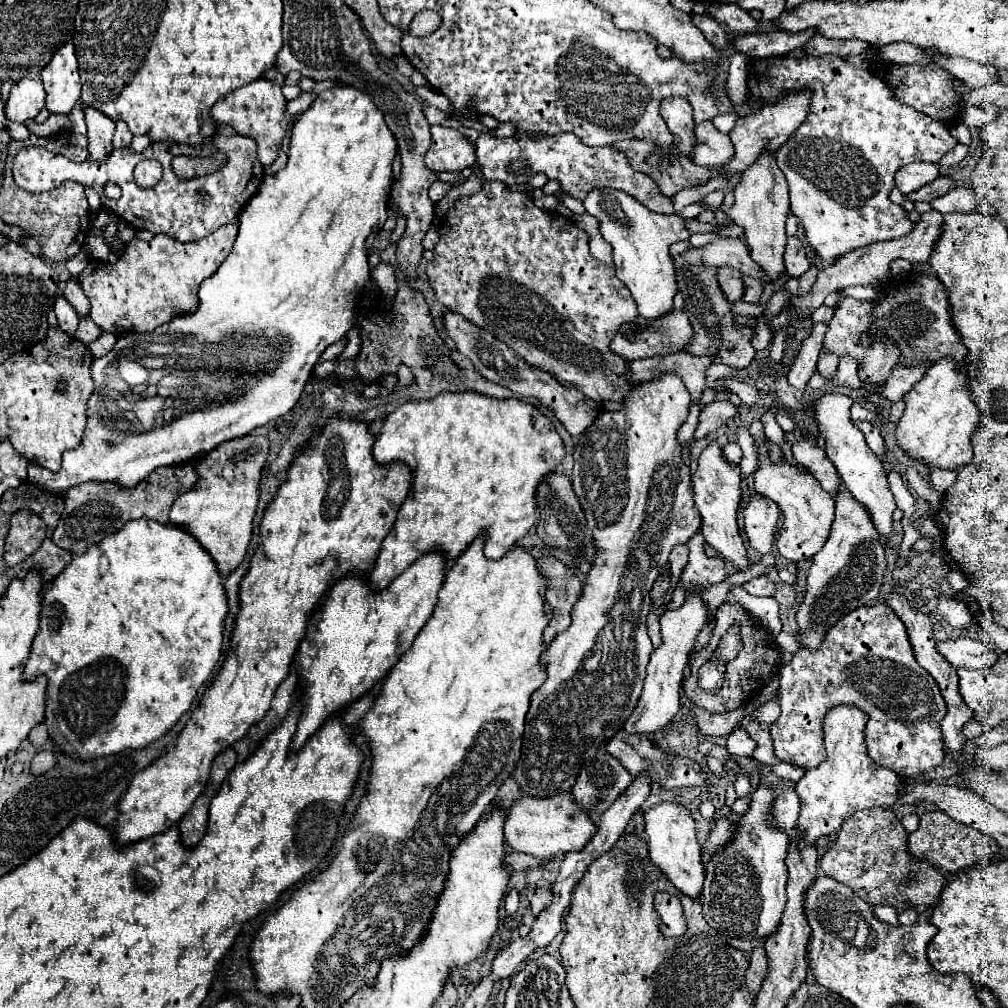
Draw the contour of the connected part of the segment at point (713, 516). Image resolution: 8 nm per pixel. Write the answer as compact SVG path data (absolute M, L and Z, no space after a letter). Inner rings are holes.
M716 443L708 445L700 459L698 459L698 469L692 473L692 491L694 491L694 501L696 507L702 515L702 527L700 533L704 535L706 543L710 543L722 557L732 563L738 571L744 571L748 567L748 557L746 557L746 547L742 543L742 537L738 533L738 523L736 523L736 513L740 505L740 467L728 465L722 459L722 451Z

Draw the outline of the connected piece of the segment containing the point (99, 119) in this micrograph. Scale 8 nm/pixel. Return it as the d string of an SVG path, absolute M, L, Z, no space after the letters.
M82 107L86 125L88 125L88 151L90 159L102 161L112 151L112 135L114 135L114 121L106 117L102 111L94 107Z

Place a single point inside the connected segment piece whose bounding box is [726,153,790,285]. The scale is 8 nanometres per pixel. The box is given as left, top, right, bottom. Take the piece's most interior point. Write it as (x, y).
(761, 204)

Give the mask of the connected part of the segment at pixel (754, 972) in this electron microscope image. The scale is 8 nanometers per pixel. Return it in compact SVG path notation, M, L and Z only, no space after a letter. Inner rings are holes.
M756 947L750 953L750 967L746 969L746 987L756 995L762 987L762 981L768 975L768 957L764 947Z

